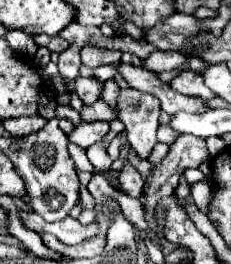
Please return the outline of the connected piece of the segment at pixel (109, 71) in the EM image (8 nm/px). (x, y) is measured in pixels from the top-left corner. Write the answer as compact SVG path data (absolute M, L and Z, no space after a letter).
M104 65L104 67L98 67L98 69L90 69L90 67L80 67L80 75L84 75L84 77L96 77L96 79L100 79L100 81L108 81L108 79L112 79L114 75L116 75L116 71L114 71L114 65Z

